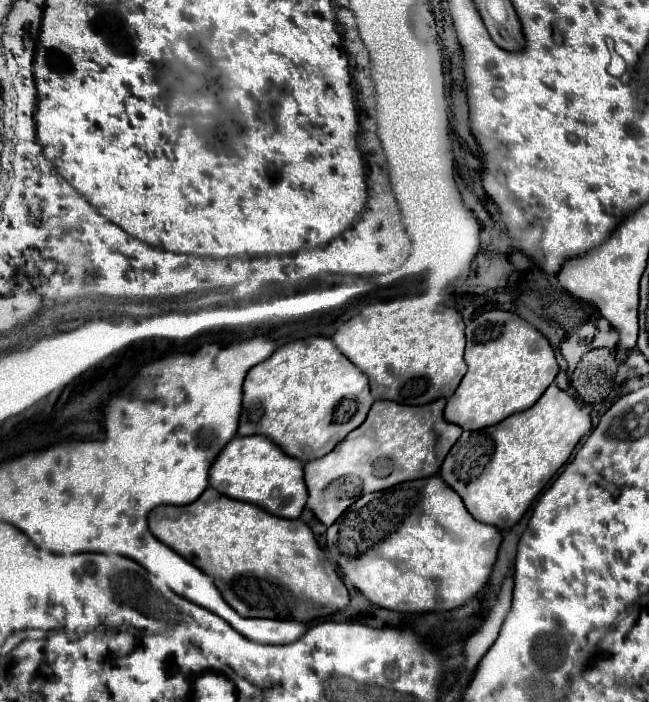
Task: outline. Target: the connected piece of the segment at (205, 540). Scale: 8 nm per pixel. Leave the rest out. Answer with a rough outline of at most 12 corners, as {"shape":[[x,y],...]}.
{"shape":[[220,496],[150,532],[244,618],[310,622],[348,590],[302,520]]}

